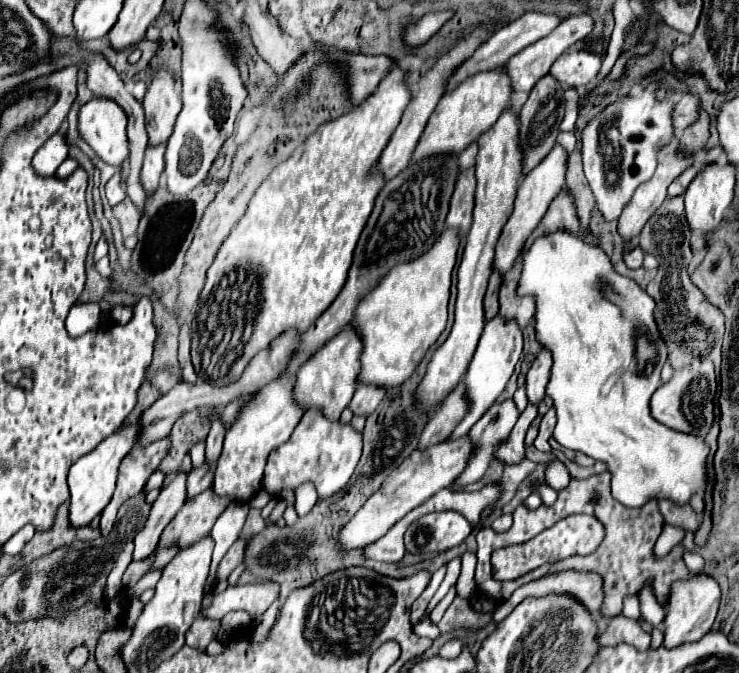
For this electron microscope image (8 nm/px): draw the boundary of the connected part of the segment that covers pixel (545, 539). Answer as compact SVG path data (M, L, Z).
M569 515L561 521L557 521L553 527L541 531L527 543L507 545L507 547L497 549L491 557L492 576L499 581L513 580L543 563L553 563L553 561L565 559L569 555L589 555L599 547L603 537L605 537L605 527L595 515Z

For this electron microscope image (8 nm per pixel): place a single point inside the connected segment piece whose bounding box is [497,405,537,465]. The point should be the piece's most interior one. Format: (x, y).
(512, 452)

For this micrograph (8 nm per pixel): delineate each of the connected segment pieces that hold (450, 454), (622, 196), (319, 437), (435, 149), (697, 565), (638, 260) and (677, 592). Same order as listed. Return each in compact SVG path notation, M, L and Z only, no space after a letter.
M469 437L455 439L453 443L437 443L425 451L413 451L397 469L393 469L383 485L361 505L361 509L347 521L337 539L339 549L361 549L369 543L381 539L399 519L403 519L411 509L425 503L437 491L449 487L453 479L465 469L465 459L469 459Z
M663 81L649 83L641 95L623 95L615 103L603 107L601 113L591 117L581 131L581 153L585 177L593 189L599 211L607 221L613 221L621 215L623 207L629 203L633 191L649 181L657 169L657 153L675 137L673 111L675 101L673 93L667 91L665 99L657 101L657 89Z
M307 411L289 441L269 455L263 477L263 489L271 495L277 495L283 489L295 491L299 485L311 481L317 489L319 499L327 499L347 485L359 463L359 457L361 435L351 425L329 423L329 419L321 415L321 411Z
M493 69L485 73L477 73L465 79L455 91L445 93L411 155L411 161L423 161L435 155L459 155L465 147L469 147L481 133L491 129L499 119L501 111L511 105L511 85L509 77L505 77L503 69Z
M685 551L685 553L683 553L683 561L685 561L689 573L699 573L699 571L703 571L703 557L701 557L699 553L695 553L695 551Z
M633 245L633 247L627 251L627 255L625 255L625 263L627 263L631 269L639 269L641 263L643 263L643 257L645 257L643 249L641 249L639 245Z
M699 573L699 575L689 575L687 579L679 579L673 583L673 587L669 589L669 597L665 601L665 621L663 621L663 633L665 633L665 647L677 647L681 643L691 643L701 639L703 635L709 633L717 609L719 609L719 601L721 601L721 589L719 583L707 575L707 573Z

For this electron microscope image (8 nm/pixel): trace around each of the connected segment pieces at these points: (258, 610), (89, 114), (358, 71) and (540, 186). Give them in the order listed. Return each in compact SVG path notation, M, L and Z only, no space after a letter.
M265 581L265 583L251 583L251 585L235 585L227 587L221 595L215 597L209 609L203 611L205 617L221 619L225 613L233 609L245 609L253 617L267 611L267 607L279 597L279 583Z
M91 99L87 101L85 105L81 105L79 109L79 133L81 137L91 145L91 149L109 165L113 167L121 167L123 161L127 159L129 155L129 149L127 149L127 135L125 135L125 127L127 127L127 115L125 111L113 101L113 99Z
M345 55L345 63L347 63L347 73L349 73L349 81L353 87L353 103L361 105L381 83L381 79L389 73L389 69L395 65L395 61L391 57L385 55Z
M555 145L551 149L551 153L533 169L525 175L523 183L519 185L517 191L517 199L515 199L515 209L509 217L509 221L503 227L503 233L497 241L495 247L495 259L493 259L493 267L495 271L499 271L501 275L505 275L513 265L515 259L519 257L523 243L527 241L527 237L533 233L533 229L539 225L541 217L547 213L547 207L551 205L551 201L559 195L559 191L565 187L565 161L567 161L567 153L561 145Z

